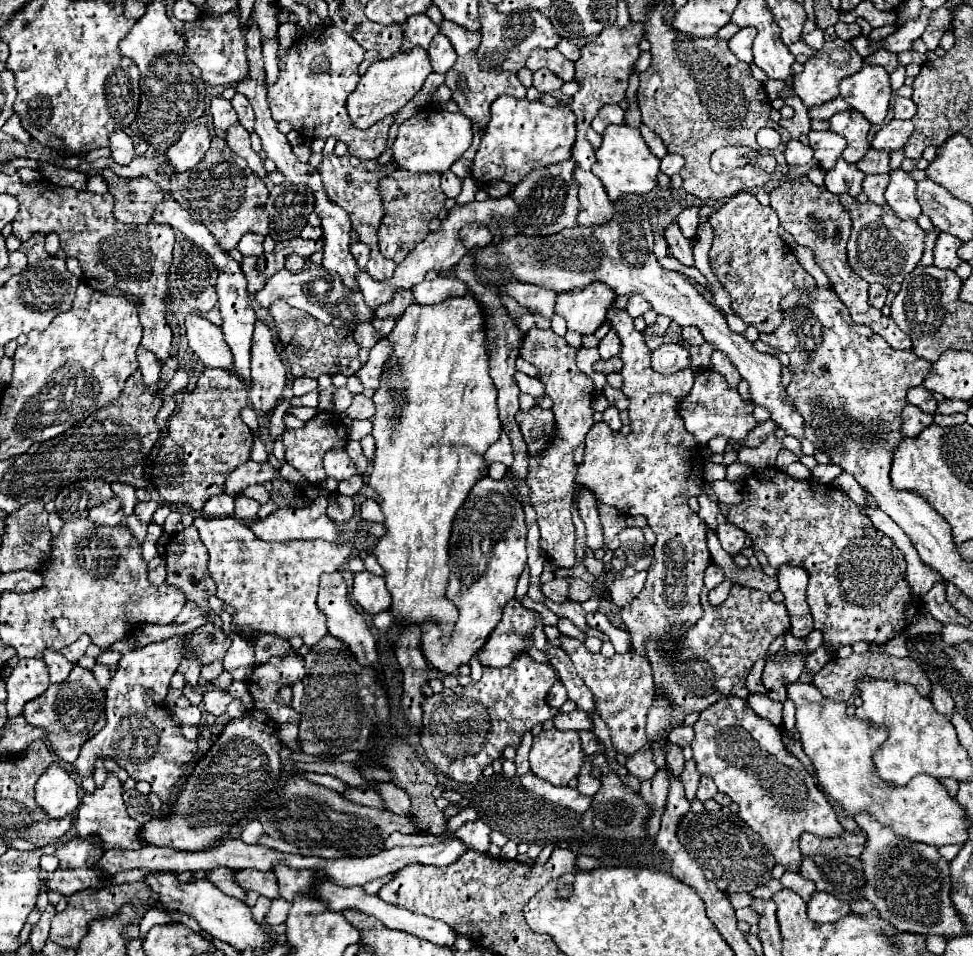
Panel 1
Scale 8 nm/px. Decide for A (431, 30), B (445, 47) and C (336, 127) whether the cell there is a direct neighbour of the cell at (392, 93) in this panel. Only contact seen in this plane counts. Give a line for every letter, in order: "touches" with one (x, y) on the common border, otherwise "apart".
A: touches (414, 47)
B: touches (429, 60)
C: touches (349, 116)

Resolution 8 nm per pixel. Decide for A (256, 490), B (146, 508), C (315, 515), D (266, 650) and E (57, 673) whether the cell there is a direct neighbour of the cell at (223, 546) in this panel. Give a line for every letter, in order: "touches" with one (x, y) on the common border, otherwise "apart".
A: apart
B: apart
C: touches (290, 539)
D: touches (272, 635)
E: apart

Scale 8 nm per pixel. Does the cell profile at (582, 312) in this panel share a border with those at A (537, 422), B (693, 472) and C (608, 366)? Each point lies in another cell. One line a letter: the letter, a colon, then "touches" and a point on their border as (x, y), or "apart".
A: apart
B: touches (607, 310)
C: apart

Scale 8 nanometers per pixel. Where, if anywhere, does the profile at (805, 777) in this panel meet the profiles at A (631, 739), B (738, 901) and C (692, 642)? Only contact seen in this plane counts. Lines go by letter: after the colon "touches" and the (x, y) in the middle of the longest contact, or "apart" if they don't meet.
A: apart
B: apart
C: touches (722, 697)

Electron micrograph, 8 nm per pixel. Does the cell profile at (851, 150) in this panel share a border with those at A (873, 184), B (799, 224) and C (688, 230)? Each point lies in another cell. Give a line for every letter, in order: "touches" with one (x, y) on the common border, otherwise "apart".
A: apart
B: apart
C: apart

